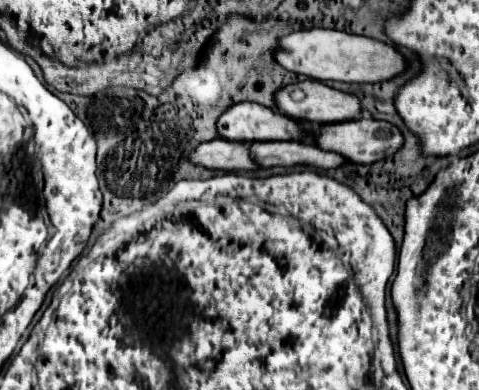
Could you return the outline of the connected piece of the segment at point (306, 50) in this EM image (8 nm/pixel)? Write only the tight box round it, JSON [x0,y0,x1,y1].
[274,28,404,82]

